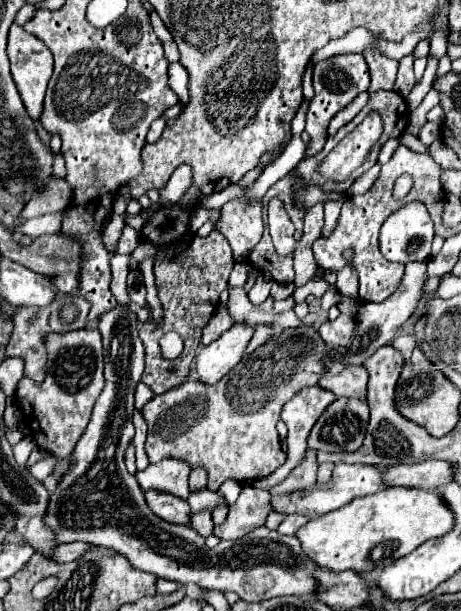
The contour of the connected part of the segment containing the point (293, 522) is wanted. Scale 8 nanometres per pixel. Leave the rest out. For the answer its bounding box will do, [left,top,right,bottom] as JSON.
[277,514,307,536]

